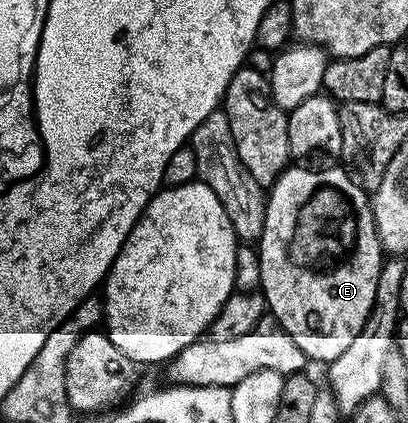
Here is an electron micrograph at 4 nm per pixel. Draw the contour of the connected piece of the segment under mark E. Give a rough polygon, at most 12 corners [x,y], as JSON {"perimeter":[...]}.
{"perimeter":[[289,165],[258,240],[271,318],[313,364],[366,325],[369,192]]}

